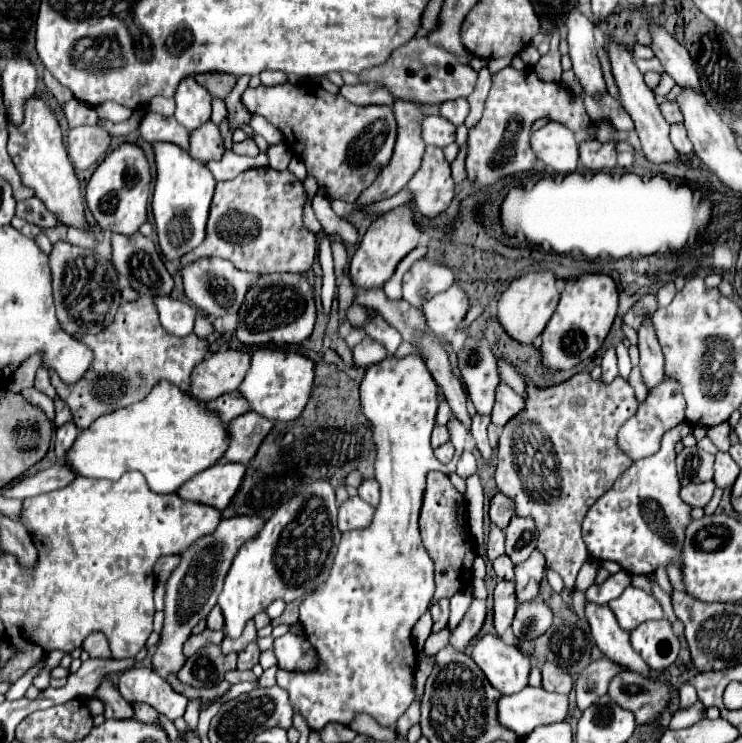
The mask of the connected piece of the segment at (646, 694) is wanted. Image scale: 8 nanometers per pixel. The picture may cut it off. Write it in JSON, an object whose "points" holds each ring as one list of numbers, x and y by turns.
{"points":[[620,673,612,677,608,695,614,703,634,713,636,723,652,723,668,705,668,687,662,687,654,679,646,679,638,673]]}

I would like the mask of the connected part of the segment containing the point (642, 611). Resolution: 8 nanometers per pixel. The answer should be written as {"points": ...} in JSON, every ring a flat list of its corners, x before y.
{"points":[[632,585,626,587,622,595,618,599,612,599,608,605,618,619,618,625,624,631,634,631,644,621,664,617,660,603,644,589,638,589]]}

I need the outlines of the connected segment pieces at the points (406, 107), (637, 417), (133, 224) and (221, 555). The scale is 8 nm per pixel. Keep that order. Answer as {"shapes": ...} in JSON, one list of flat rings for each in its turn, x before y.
{"shapes":[[[394,101,394,115,398,121,398,141,394,147,394,155,390,159,390,163,386,167,382,167,380,175,374,179,374,183,360,193,360,199,356,199,356,205,368,205,380,199,388,199,392,195,396,195,398,191,402,191,406,187,406,183,412,179,412,175,418,171,422,155,424,155,424,141,420,137,420,123,424,119,422,115,422,107,414,105,414,103,406,103,406,101]],[[664,379,662,385,648,393,646,401,638,407,638,411,622,425,618,433,618,445,620,451,624,451,632,461,654,455,660,447,662,435,684,421,684,397,680,393,680,387,672,379]],[[122,143,92,173,86,185,86,203,98,225,112,233,132,235,146,221,150,195,150,163,138,145]],[[236,515,230,519,222,519,212,535,204,535,192,543,192,547,184,549,180,553,180,563,172,571,172,575,166,581,166,607,164,607,164,633,160,637,158,651,152,657,154,671,166,679,168,673,176,673,184,665,184,653,182,645,190,637,190,631,198,621,202,621,212,607,218,601,218,595,222,591,224,577,230,571,232,559,236,551,248,541,254,539,260,533,260,527,264,527,264,519,256,519,254,515]]]}

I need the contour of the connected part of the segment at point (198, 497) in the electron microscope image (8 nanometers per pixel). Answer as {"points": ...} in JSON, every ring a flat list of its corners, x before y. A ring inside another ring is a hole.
{"points":[[216,463,216,467,208,467,206,471,198,473,176,493,182,499,198,501,222,511,232,501,232,495,236,495,240,479,244,479,242,463]]}

